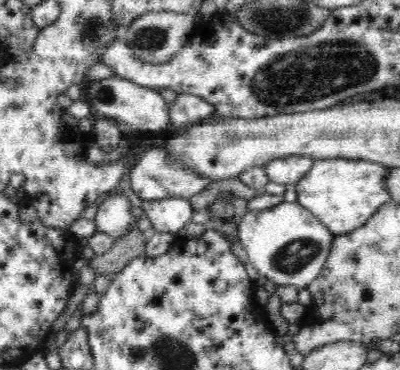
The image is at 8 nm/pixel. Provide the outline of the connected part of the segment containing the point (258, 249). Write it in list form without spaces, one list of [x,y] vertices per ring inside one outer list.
[[[282,202],[260,212],[247,211],[239,218],[237,228],[251,270],[258,270],[257,274],[268,276],[278,286],[292,284],[296,288],[306,289],[322,274],[332,243],[335,242],[335,235],[316,216],[296,202]]]

